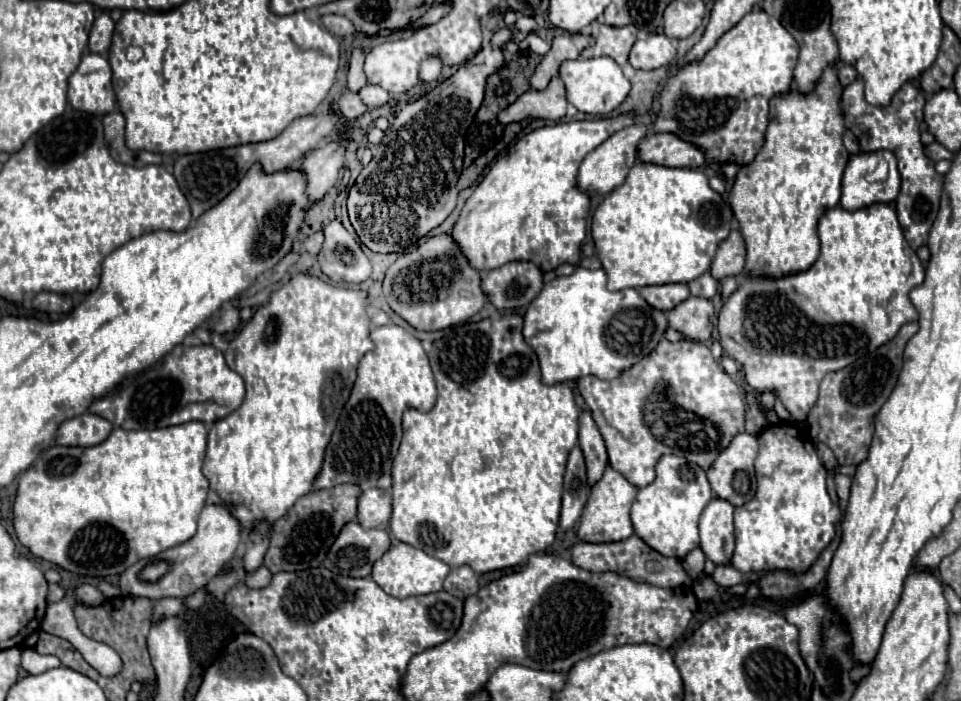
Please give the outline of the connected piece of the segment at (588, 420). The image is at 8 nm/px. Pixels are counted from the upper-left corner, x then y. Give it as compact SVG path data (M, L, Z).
M588 412L580 416L580 436L578 438L580 438L580 448L584 452L584 458L586 458L588 486L594 486L602 478L602 472L608 464L608 454L606 454L604 440Z

